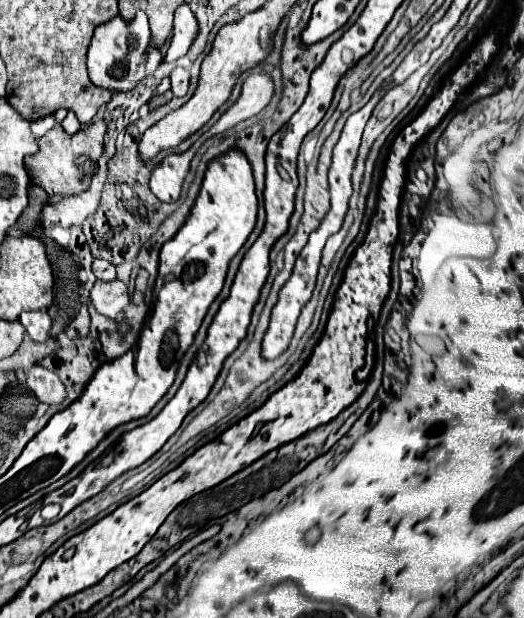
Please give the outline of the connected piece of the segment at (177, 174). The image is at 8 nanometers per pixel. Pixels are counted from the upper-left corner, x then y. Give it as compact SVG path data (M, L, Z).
M196 141L188 151L184 153L170 153L166 155L160 165L154 167L150 175L150 189L160 201L176 201L180 197L182 181L188 173L190 161L194 153L198 151L202 141Z

